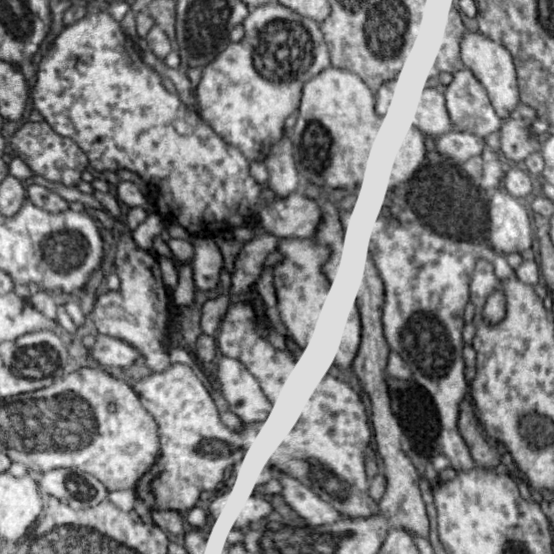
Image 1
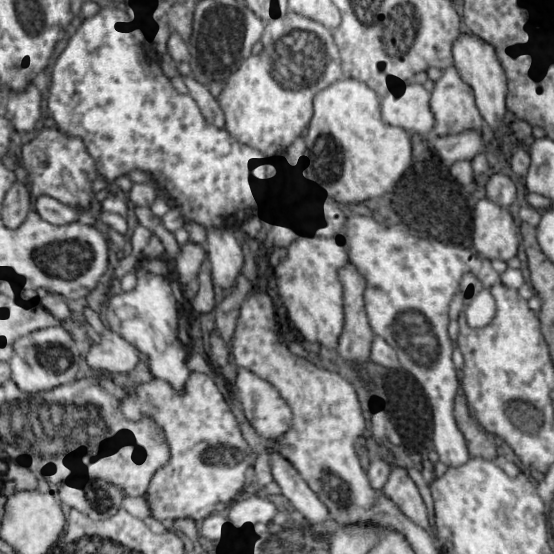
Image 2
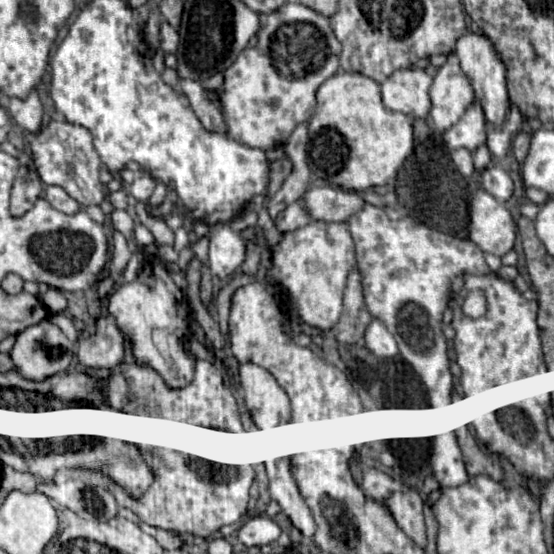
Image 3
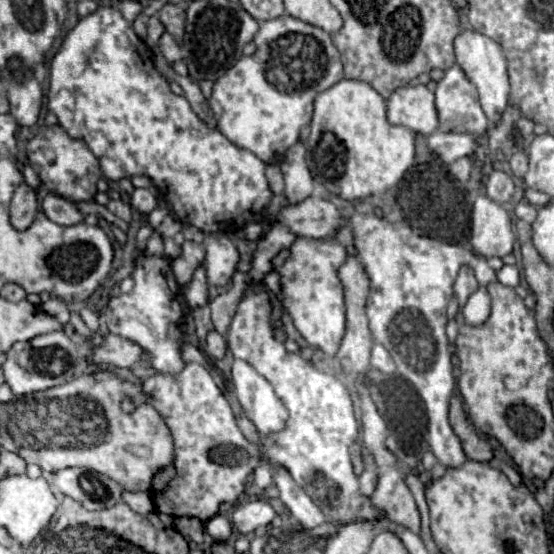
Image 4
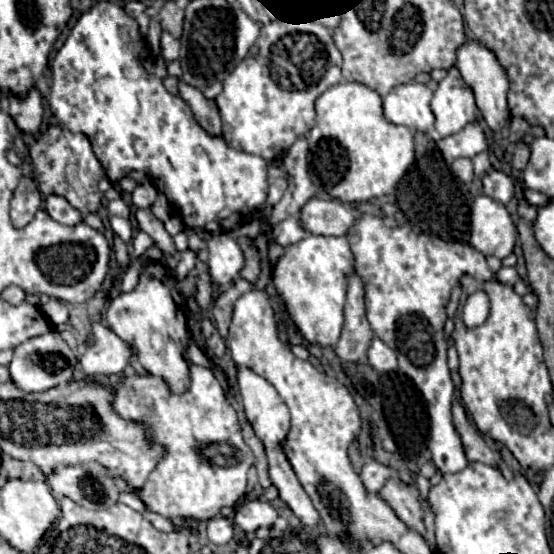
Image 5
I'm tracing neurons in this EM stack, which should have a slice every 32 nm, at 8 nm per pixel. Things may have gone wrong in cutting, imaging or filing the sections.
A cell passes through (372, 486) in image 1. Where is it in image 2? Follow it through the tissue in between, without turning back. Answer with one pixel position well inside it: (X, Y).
(378, 474)

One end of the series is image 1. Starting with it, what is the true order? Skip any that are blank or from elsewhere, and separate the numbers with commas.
1, 4, 2, 5, 3

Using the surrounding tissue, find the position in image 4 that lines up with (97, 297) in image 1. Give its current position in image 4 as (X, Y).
(109, 301)

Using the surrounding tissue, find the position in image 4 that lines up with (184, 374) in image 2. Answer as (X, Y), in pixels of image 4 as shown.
(181, 366)

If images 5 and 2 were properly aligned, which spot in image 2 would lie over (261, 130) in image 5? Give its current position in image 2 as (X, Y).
(263, 127)

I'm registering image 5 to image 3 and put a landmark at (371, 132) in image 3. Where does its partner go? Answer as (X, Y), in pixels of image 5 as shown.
(372, 144)

